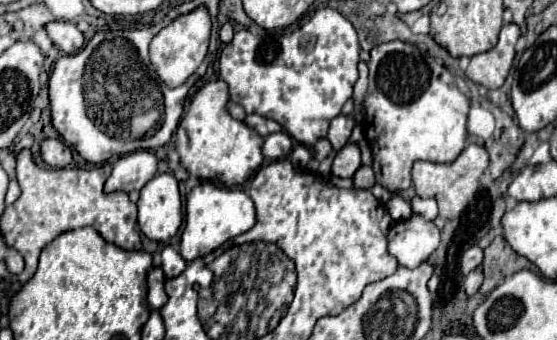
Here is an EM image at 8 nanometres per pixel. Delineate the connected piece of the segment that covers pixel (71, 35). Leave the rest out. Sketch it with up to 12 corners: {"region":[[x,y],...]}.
{"region":[[51,22],[47,34],[63,54],[75,54],[85,38],[73,22]]}

